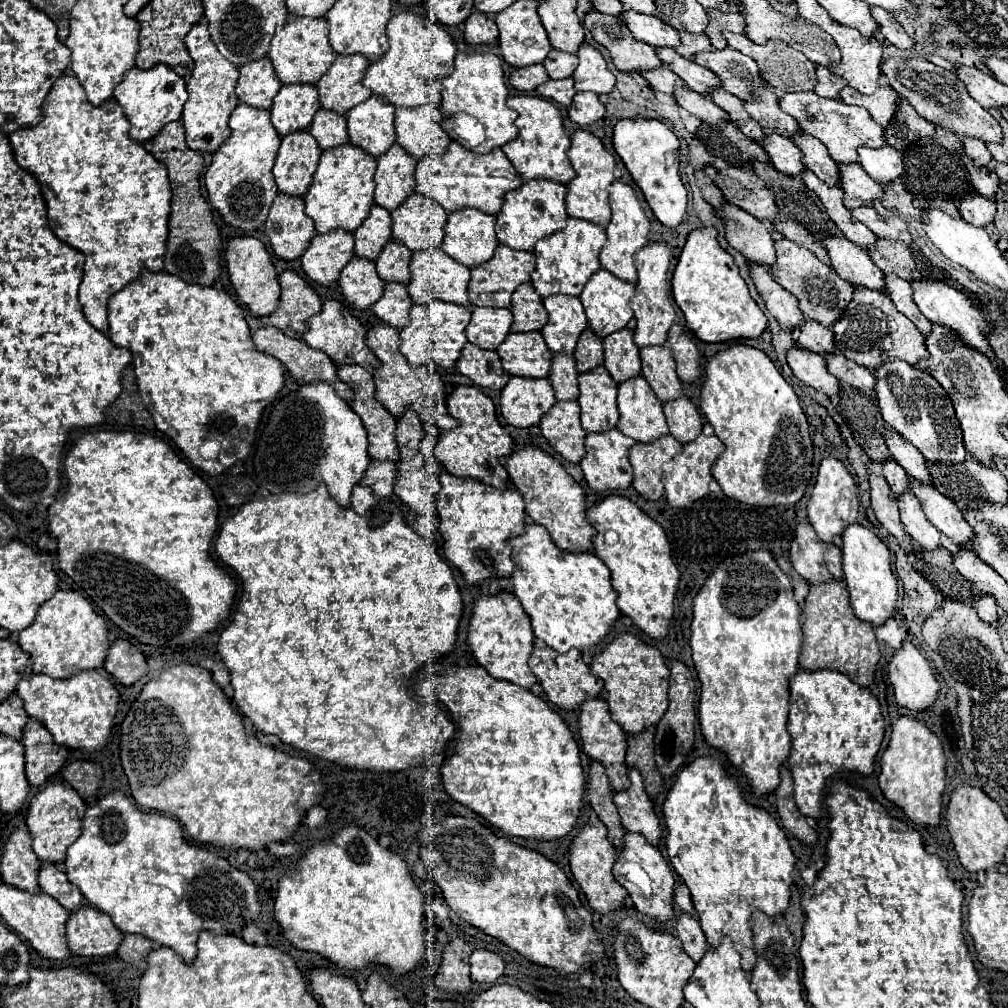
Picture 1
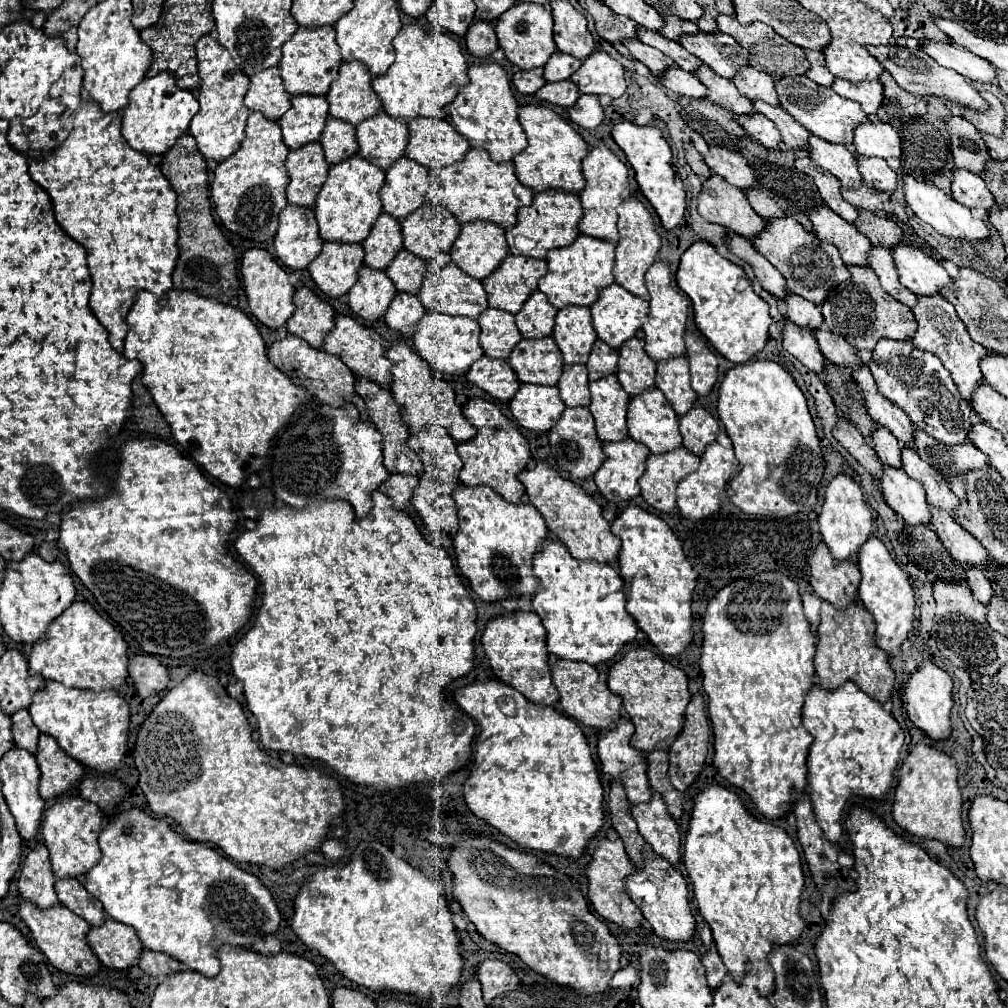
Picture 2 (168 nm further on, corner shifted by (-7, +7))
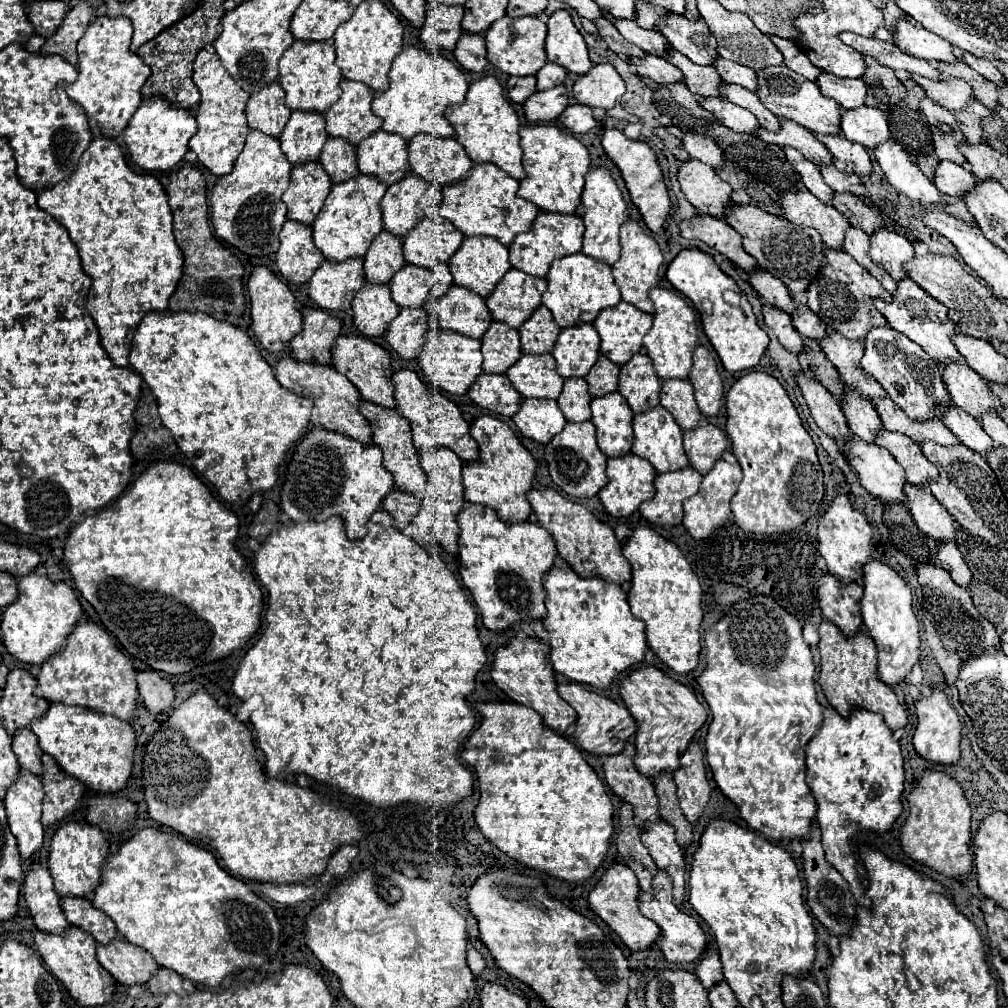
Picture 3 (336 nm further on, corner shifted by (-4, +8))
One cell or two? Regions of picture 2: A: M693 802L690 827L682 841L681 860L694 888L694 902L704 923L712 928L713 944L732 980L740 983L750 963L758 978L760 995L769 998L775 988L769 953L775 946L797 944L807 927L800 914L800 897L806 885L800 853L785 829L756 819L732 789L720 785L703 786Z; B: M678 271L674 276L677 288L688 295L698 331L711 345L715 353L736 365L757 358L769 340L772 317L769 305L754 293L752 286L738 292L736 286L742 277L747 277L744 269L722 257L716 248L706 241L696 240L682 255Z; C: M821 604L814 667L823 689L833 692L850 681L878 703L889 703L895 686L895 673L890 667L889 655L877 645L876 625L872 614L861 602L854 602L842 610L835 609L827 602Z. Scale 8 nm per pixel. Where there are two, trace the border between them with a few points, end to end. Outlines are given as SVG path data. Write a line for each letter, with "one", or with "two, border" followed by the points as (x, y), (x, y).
A: one
B: one
C: one

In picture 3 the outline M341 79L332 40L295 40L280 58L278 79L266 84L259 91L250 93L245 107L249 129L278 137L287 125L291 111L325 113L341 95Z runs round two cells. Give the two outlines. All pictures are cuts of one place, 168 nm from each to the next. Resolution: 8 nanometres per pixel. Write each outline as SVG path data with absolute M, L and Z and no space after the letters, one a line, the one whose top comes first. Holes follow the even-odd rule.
M295 40L278 67L278 82L285 92L285 105L292 111L325 113L341 95L341 70L336 64L336 50L332 40Z
M278 80L250 93L245 107L249 129L278 137L287 125L292 111L285 105L285 96Z

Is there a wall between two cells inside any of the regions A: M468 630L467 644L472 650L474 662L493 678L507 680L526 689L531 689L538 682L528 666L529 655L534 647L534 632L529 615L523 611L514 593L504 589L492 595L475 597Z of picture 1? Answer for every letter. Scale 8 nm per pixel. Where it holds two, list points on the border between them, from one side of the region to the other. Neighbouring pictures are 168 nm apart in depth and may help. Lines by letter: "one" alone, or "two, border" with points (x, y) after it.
A: one

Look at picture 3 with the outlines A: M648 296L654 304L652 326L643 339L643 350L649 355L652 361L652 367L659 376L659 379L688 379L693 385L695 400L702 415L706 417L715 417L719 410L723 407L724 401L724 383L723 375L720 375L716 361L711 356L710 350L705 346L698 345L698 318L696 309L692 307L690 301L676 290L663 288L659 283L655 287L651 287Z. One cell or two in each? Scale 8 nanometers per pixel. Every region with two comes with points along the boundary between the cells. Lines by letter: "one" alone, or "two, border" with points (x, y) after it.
A: two, border (697, 344), (691, 354), (692, 364), (687, 375), (688, 378)

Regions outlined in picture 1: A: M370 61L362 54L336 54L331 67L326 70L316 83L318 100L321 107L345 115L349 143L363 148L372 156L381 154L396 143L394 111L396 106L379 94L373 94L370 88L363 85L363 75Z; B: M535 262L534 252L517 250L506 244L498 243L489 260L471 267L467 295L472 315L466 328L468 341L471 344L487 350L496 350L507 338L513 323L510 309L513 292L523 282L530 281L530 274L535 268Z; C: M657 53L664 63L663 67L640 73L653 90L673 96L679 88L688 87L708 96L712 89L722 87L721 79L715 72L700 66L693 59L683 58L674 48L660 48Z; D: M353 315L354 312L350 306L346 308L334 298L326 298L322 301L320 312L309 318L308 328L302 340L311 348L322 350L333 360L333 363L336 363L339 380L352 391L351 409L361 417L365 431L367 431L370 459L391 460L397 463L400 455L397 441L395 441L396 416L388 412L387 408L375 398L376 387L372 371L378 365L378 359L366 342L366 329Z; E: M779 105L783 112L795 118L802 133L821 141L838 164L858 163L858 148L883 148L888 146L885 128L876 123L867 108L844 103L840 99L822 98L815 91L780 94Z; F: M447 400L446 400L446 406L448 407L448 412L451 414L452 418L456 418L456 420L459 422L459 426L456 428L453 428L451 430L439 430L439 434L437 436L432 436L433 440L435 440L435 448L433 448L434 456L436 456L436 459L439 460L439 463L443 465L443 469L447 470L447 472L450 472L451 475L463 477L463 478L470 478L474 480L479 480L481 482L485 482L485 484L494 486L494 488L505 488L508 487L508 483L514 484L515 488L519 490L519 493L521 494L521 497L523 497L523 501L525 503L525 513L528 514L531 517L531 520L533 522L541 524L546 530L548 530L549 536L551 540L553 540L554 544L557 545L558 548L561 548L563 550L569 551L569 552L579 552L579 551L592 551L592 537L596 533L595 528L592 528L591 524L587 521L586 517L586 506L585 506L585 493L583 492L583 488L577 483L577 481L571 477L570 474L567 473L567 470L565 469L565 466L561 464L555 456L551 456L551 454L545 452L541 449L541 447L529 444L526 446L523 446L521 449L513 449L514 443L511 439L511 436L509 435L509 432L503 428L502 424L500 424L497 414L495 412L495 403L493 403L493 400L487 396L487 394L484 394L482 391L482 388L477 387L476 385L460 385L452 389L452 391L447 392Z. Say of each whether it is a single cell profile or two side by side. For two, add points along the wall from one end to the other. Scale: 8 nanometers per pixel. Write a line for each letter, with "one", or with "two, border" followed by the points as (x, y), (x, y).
A: two, border (373, 94), (351, 107), (344, 114)
B: two, border (471, 306), (494, 306), (509, 309)
C: two, border (664, 65), (676, 75), (686, 86)
D: two, border (336, 365), (341, 362), (358, 363), (371, 371)
E: one
F: two, border (513, 449), (499, 460), (506, 469), (509, 481)

